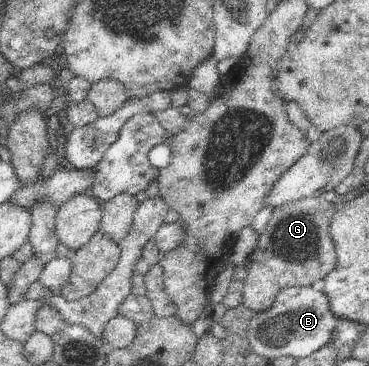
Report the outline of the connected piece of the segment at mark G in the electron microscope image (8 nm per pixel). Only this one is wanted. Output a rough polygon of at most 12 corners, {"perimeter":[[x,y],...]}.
{"perimeter":[[318,196],[272,211],[246,260],[244,306],[334,269],[338,207]]}

